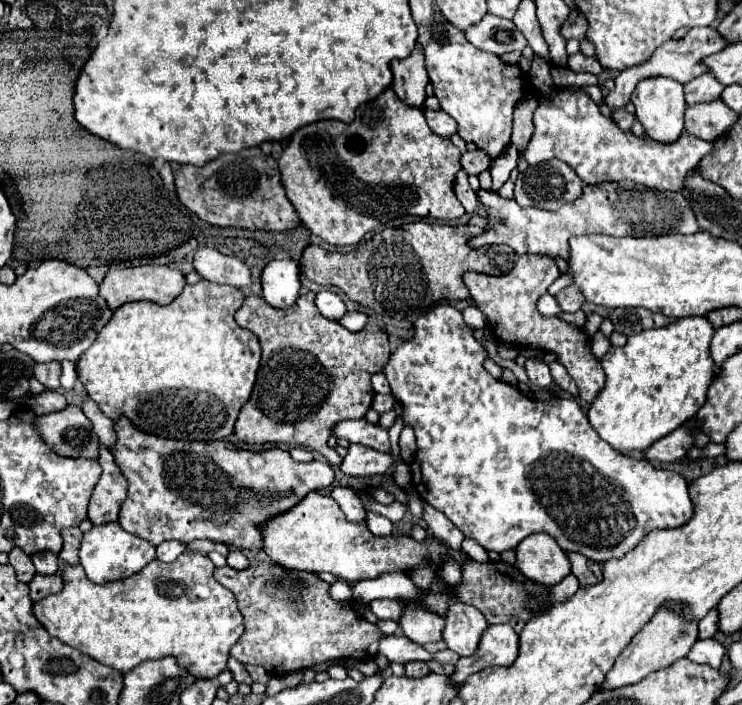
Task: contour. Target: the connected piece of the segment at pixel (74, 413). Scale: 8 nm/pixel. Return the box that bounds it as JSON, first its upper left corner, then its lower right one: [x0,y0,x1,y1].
[36,405,100,459]

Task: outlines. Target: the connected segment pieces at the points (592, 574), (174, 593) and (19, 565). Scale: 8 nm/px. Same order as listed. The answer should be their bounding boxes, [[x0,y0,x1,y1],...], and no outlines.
[[568,553,602,587],[34,551,244,679],[8,547,36,583]]

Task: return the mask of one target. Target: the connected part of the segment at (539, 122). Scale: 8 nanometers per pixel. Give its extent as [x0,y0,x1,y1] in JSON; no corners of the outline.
[526,87,712,191]

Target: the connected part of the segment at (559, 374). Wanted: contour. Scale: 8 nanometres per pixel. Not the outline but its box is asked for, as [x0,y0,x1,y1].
[550,363,578,395]

